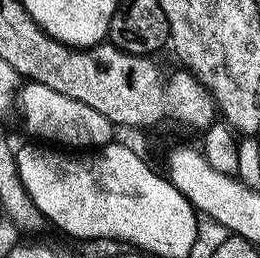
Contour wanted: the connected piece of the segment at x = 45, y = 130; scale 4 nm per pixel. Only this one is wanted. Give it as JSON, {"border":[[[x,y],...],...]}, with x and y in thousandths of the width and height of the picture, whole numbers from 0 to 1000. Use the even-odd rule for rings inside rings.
{"border":[[[150,318],[88,329],[77,353],[77,426],[100,453],[100,488],[146,535],[181,535],[192,550],[242,550],[242,570],[304,566],[304,585],[331,589],[350,574],[388,574],[442,547],[446,492],[396,442],[338,419],[231,357],[200,357]],[[346,566],[346,570],[342,570]]]}

